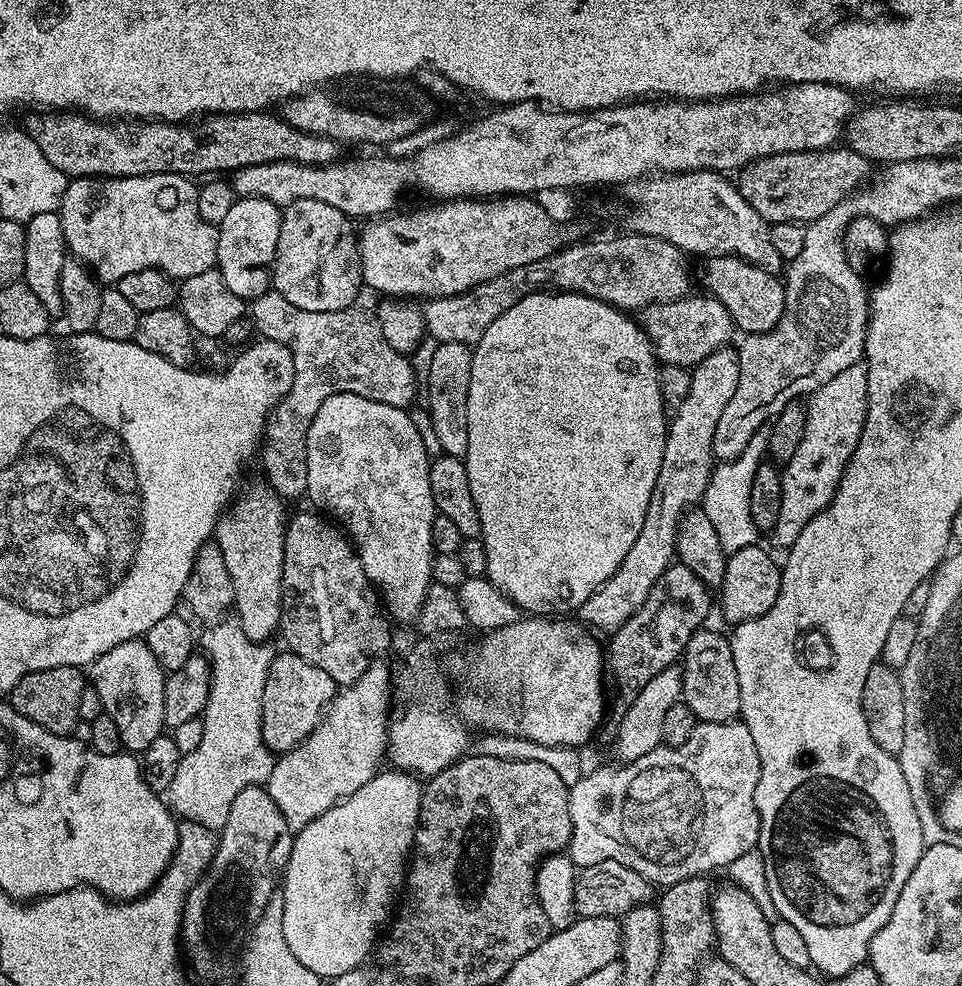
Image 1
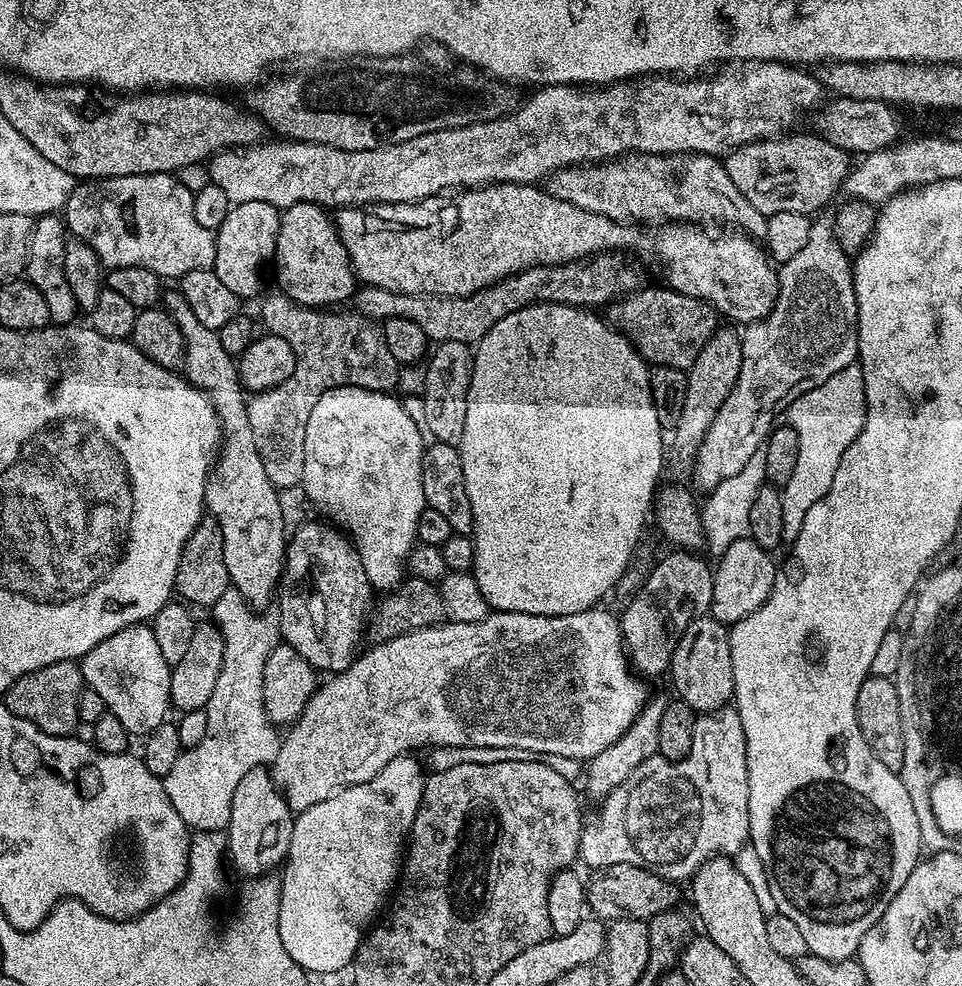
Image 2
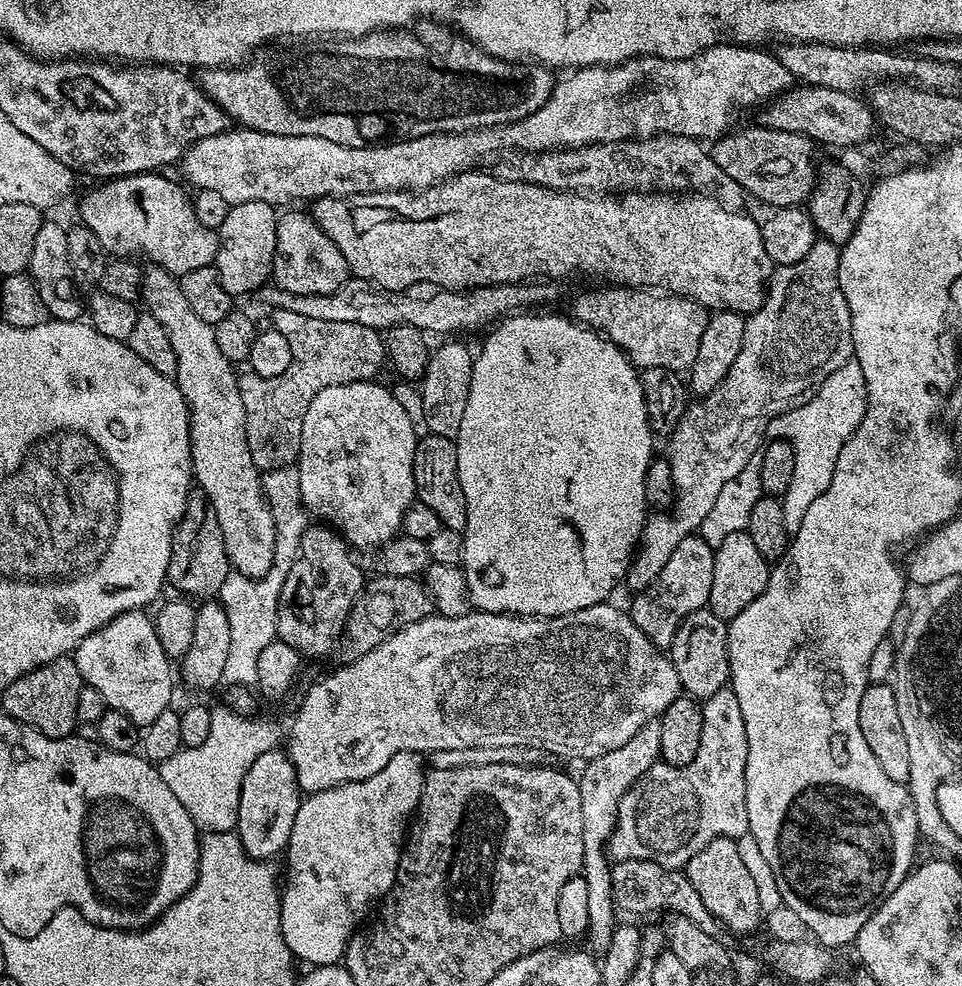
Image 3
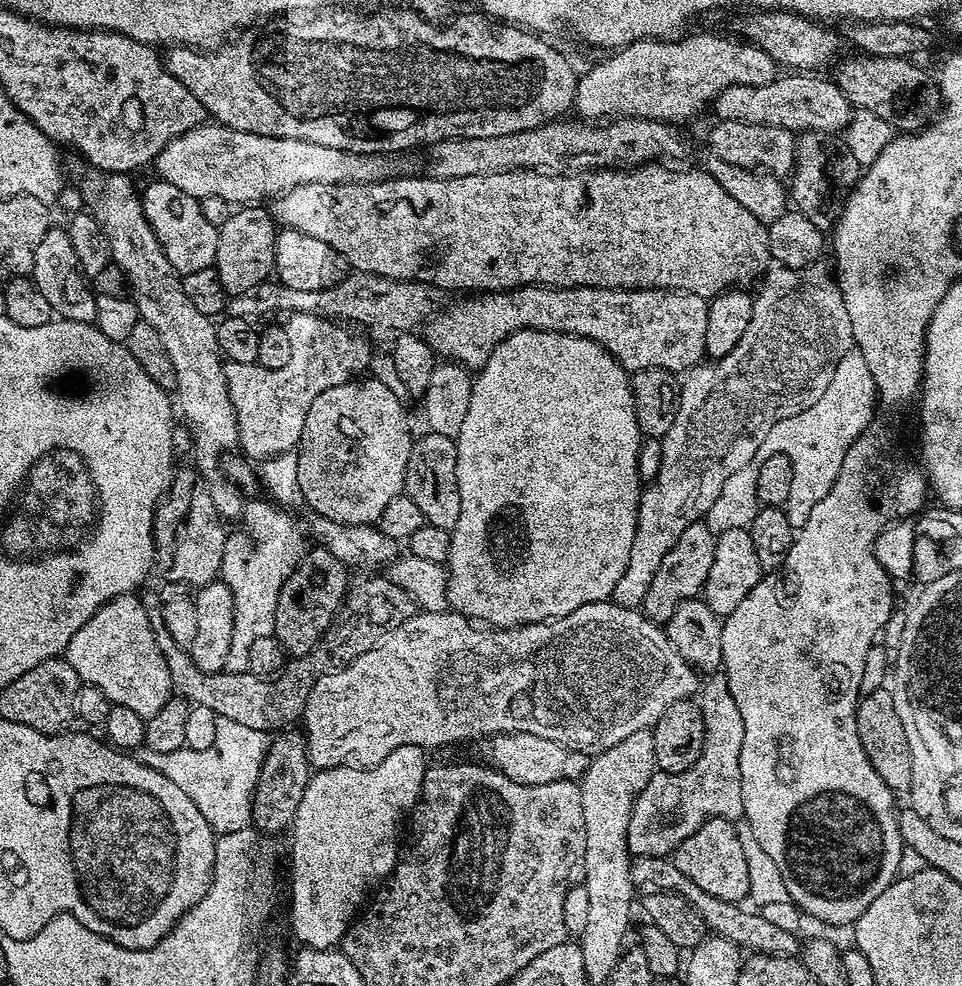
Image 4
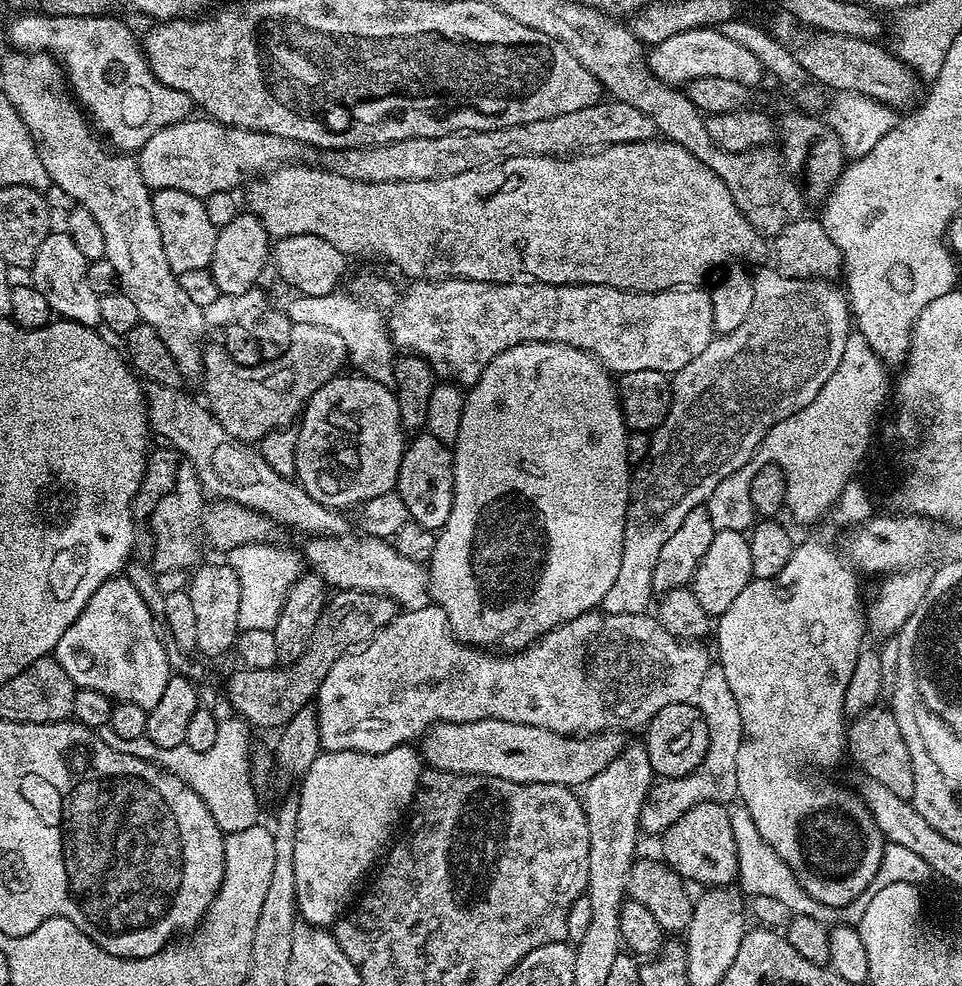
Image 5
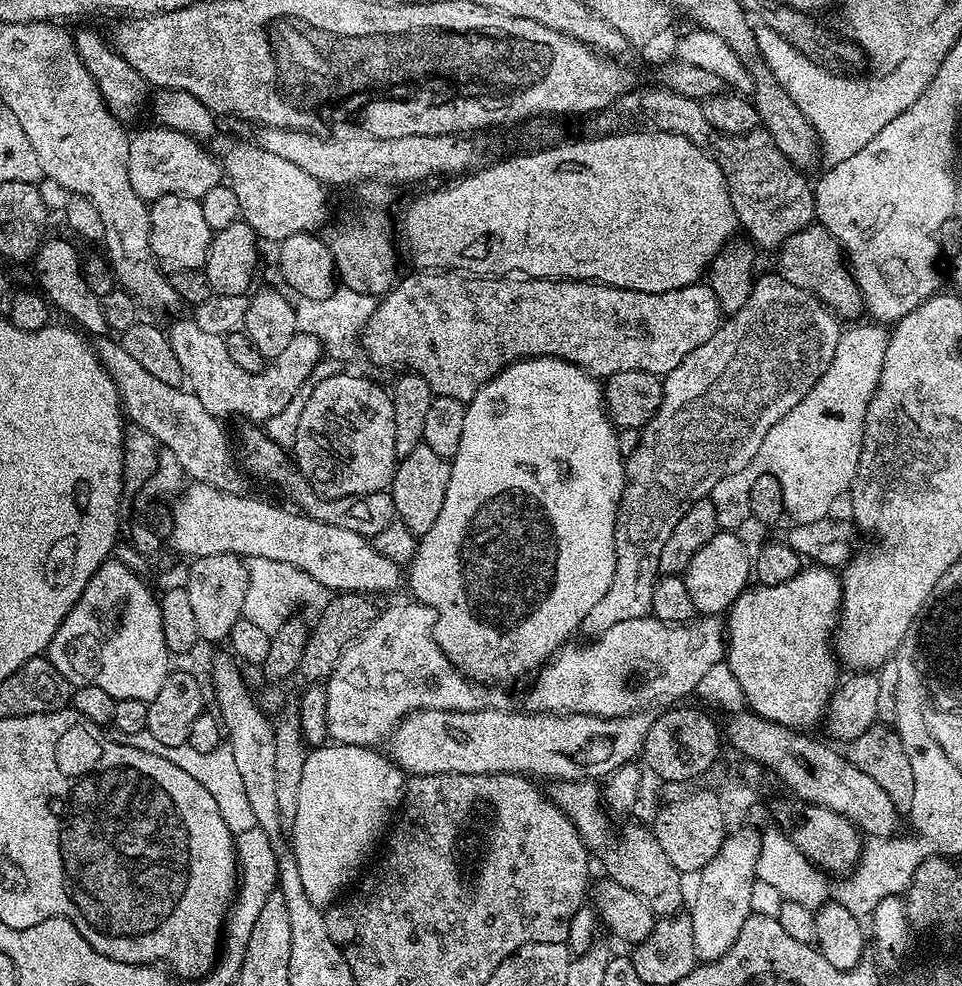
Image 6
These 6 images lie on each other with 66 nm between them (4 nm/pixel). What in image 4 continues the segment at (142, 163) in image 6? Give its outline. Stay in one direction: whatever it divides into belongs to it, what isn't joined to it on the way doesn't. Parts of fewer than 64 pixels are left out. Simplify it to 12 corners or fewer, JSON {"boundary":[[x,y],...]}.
{"boundary":[[205,122],[155,175],[195,200],[264,202],[299,184],[373,184],[389,157]]}

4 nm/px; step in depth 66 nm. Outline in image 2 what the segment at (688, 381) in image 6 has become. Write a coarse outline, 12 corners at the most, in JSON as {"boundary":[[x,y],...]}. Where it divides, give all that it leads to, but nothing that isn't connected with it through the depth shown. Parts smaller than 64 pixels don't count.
{"boundary":[[831,219],[779,265],[742,370],[696,451],[710,493],[779,412],[857,361],[849,253]]}

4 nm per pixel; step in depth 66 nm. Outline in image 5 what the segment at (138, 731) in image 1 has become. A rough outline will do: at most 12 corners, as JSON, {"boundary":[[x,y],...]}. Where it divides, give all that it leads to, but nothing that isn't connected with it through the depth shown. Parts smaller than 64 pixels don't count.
{"boundary":[[124,574],[90,594],[54,659],[77,688],[147,709],[170,675]]}

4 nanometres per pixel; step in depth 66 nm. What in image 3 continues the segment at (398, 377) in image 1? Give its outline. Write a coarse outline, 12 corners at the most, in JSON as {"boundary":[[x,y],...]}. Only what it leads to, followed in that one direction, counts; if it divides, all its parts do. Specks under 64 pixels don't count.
{"boundary":[[275,309],[292,365],[241,375],[248,445],[268,474],[300,458],[326,386],[375,381],[381,333]]}

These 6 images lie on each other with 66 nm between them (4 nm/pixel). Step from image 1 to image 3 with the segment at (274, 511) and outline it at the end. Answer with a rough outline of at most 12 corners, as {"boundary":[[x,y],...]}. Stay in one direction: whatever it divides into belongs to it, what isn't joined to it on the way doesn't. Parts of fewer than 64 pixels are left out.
{"boundary":[[143,269],[190,413],[192,474],[229,565],[259,578],[276,527],[233,361],[179,279]]}

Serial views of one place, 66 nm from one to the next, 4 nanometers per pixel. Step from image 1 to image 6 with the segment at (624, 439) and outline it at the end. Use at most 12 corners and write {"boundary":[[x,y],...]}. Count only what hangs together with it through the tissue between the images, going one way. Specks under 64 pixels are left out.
{"boundary":[[558,356],[467,401],[406,584],[477,682],[614,582],[625,457]]}

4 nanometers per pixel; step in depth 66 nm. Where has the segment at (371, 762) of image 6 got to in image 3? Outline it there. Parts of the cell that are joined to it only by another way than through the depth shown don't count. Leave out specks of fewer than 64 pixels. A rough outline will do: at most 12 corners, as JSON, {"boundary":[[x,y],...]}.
{"boundary":[[426,764],[301,799],[280,933],[340,964],[396,885]]}

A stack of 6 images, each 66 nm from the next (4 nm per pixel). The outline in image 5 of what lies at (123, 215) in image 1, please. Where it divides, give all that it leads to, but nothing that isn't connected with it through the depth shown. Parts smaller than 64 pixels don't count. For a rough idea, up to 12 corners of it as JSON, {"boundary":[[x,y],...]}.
{"boundary":[[152,192],[162,250],[177,274],[208,268],[218,228],[201,197]]}

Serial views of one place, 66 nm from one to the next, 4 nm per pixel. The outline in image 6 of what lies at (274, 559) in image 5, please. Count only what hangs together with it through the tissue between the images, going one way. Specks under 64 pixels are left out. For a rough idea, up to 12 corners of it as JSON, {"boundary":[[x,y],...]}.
{"boundary":[[274,558],[247,561],[243,619],[274,630],[329,589]]}

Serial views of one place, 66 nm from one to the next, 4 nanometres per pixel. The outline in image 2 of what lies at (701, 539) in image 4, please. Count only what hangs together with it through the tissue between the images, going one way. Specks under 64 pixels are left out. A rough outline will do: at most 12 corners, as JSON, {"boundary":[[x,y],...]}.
{"boundary":[[669,551],[619,613],[641,677],[712,607],[703,555]]}

